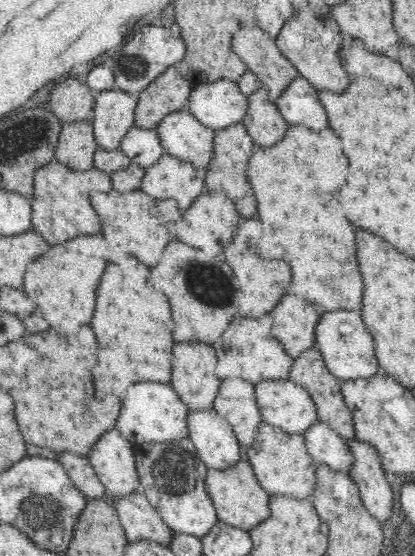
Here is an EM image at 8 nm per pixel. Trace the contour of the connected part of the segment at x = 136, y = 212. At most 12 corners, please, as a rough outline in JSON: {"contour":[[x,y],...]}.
{"contour":[[97,192],[110,246],[154,266],[170,232],[144,192]]}

